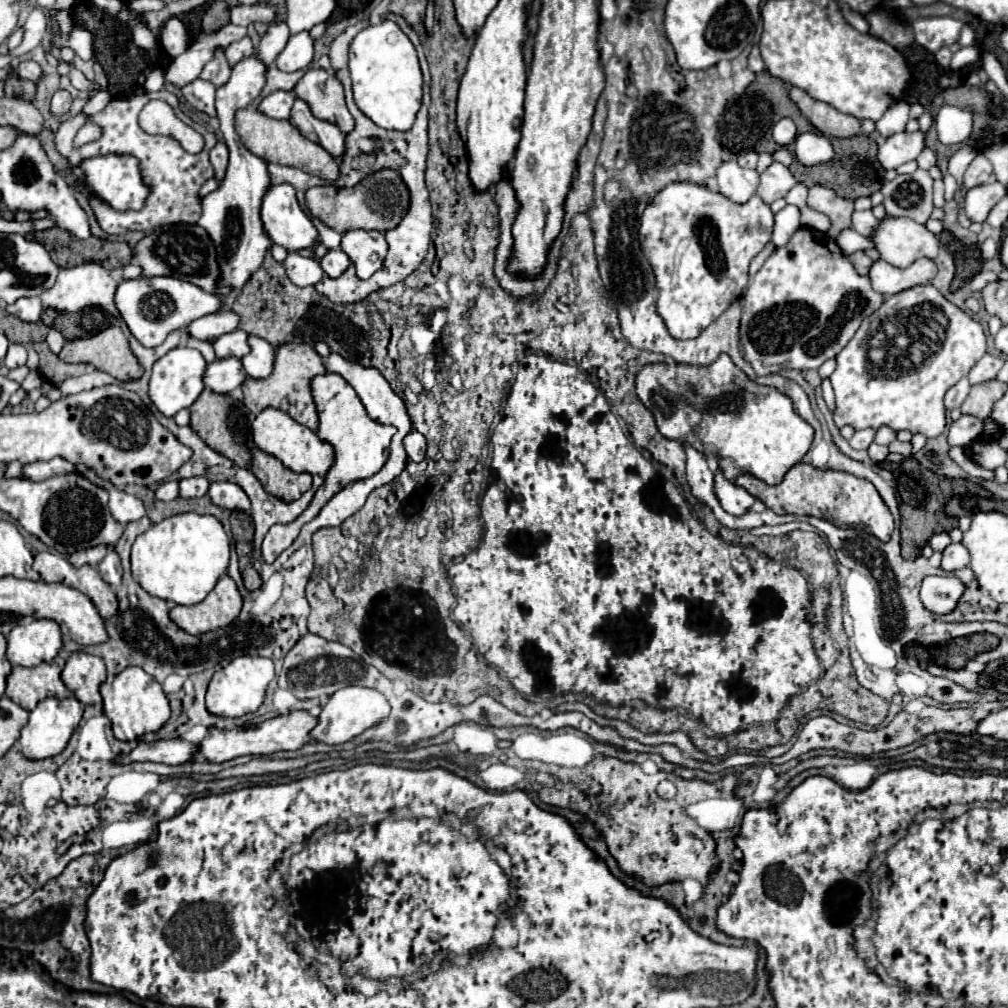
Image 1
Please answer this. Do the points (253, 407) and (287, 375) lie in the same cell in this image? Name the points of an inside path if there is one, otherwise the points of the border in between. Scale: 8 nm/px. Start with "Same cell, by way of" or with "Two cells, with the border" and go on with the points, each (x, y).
Same cell, by way of (267, 392)

